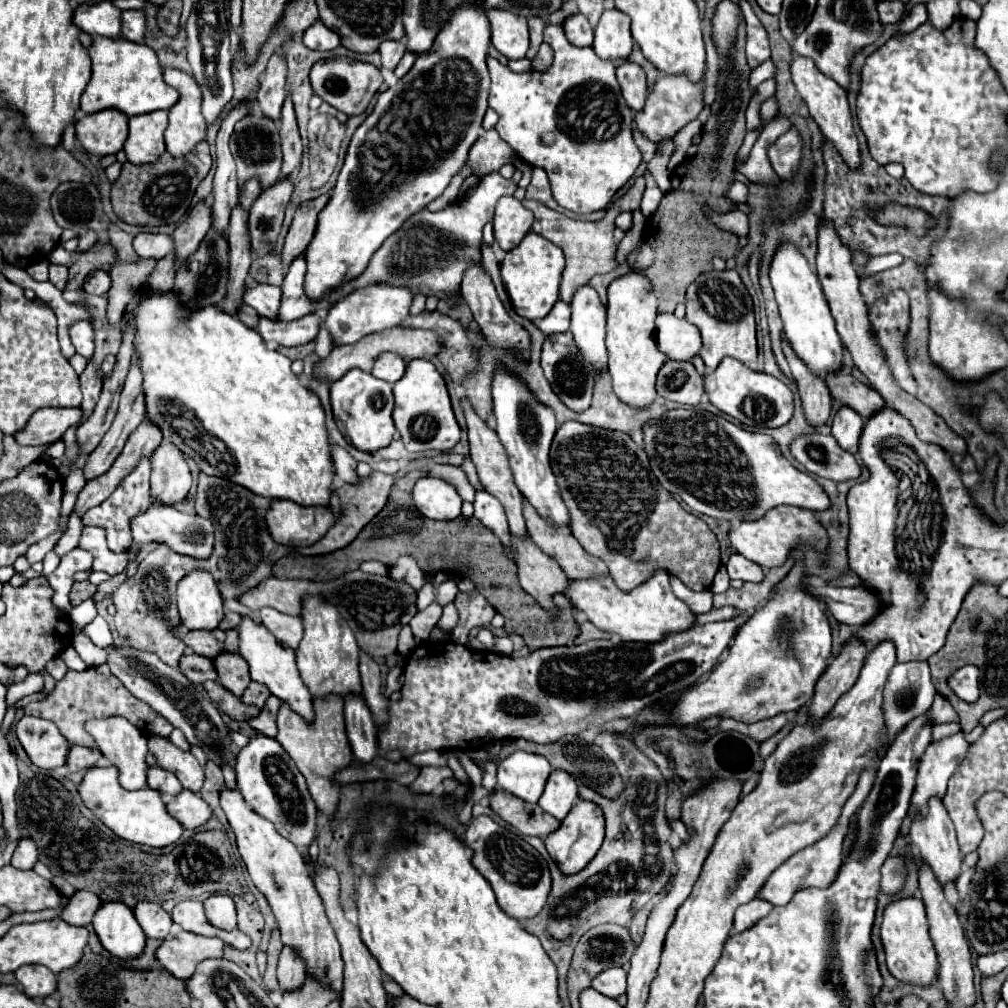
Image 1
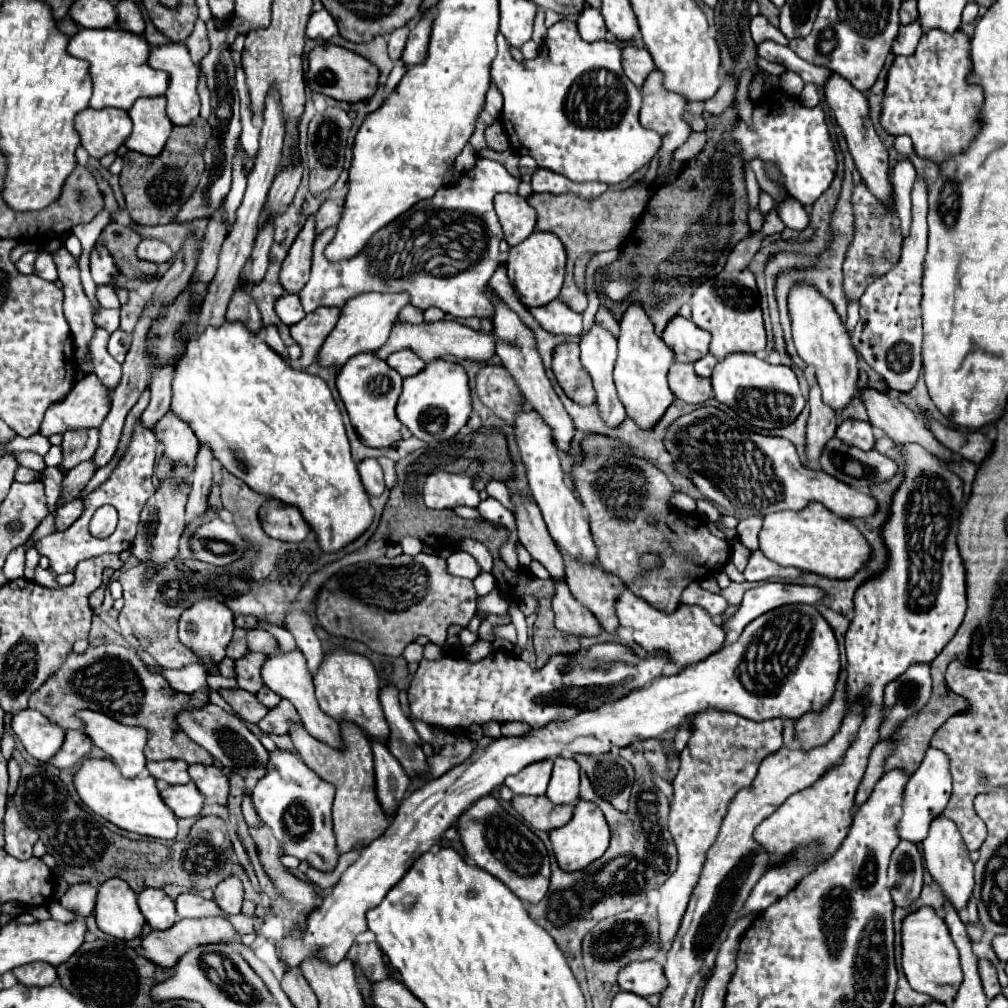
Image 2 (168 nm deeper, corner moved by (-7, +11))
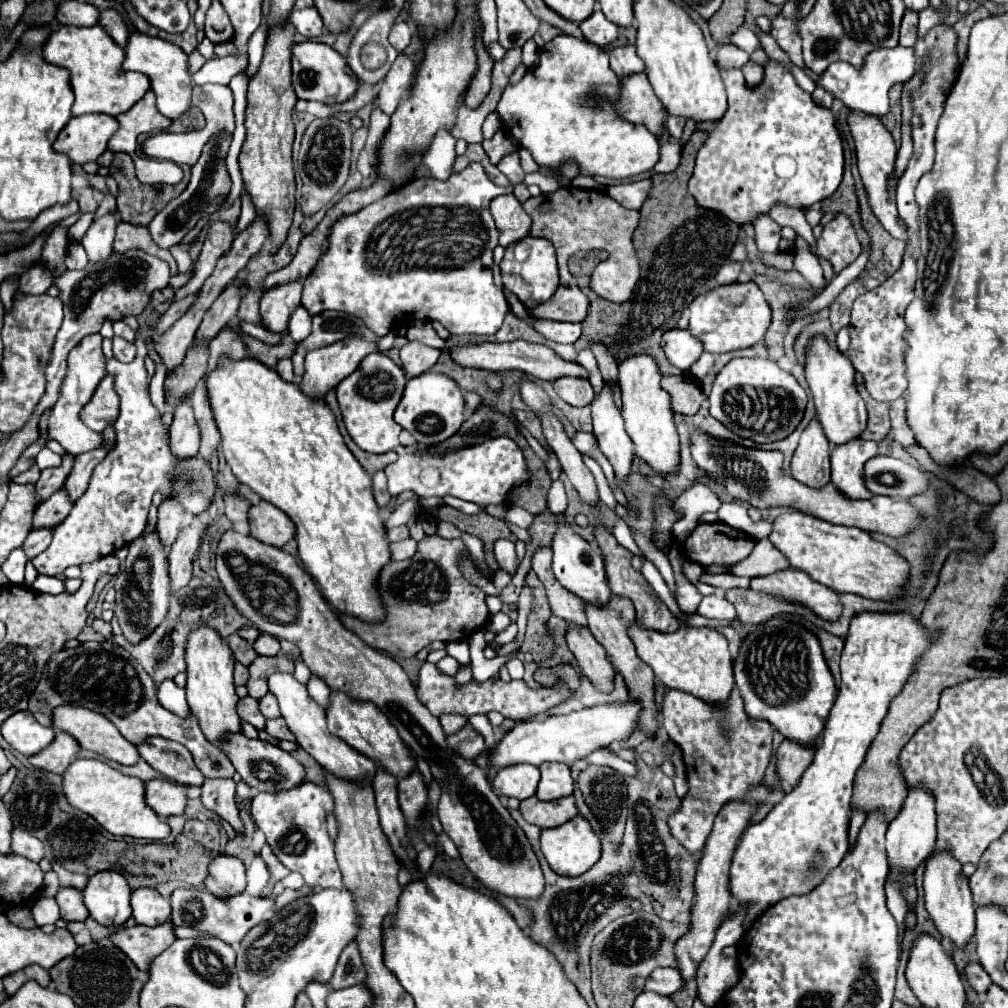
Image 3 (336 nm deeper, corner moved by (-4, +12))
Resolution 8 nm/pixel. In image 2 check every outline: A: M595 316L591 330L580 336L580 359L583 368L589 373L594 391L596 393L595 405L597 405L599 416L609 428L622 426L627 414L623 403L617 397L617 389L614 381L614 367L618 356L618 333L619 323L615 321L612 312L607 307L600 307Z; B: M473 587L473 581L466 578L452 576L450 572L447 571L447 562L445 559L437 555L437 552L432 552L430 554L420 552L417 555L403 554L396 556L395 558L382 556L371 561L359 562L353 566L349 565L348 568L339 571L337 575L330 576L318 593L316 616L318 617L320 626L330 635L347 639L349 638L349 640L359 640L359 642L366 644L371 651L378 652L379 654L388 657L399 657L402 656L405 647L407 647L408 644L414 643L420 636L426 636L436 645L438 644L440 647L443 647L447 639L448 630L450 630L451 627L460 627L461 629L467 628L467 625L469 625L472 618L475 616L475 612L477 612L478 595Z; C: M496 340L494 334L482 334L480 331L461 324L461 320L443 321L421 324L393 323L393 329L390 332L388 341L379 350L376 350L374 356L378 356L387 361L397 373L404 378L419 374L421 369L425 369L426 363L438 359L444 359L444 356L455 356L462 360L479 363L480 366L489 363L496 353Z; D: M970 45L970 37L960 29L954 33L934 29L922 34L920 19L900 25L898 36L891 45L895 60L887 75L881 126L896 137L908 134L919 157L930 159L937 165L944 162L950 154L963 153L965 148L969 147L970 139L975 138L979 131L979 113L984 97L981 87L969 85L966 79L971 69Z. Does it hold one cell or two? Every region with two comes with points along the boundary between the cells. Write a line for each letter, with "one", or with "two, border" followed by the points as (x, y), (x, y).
A: two, border (594, 322), (596, 321), (617, 339)
B: one
C: two, border (386, 360), (394, 351), (409, 348), (426, 362)
D: two, border (922, 34), (912, 54), (897, 55), (895, 57)

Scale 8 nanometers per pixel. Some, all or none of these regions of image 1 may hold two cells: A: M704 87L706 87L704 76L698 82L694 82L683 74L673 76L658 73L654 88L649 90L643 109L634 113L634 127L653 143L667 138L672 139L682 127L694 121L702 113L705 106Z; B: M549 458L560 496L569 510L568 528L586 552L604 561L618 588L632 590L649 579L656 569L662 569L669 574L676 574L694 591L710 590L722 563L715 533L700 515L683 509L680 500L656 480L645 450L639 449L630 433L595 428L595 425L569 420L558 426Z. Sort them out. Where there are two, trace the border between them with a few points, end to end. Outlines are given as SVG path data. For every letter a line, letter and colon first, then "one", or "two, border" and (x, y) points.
A: one
B: one

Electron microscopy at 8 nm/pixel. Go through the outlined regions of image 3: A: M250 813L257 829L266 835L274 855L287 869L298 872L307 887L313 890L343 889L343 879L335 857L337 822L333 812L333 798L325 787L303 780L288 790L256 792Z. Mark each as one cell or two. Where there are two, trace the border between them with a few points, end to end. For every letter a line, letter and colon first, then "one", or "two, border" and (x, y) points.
A: one

